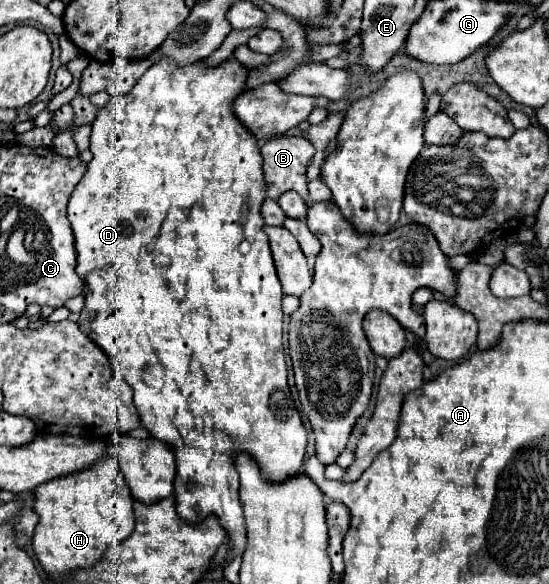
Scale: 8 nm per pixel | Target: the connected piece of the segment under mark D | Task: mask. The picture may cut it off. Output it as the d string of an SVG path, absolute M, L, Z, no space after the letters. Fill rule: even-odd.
M233 55L219 63L219 65L207 65L203 59L187 65L175 63L175 59L163 57L155 61L141 79L133 85L133 89L127 95L115 97L111 95L107 105L97 111L97 117L93 121L93 133L91 133L91 145L89 151L93 153L91 163L87 165L87 173L77 183L69 205L69 221L75 233L75 247L77 247L77 275L85 281L89 293L85 293L85 307L81 311L79 327L85 331L99 347L105 349L105 353L111 357L113 371L117 377L125 379L133 391L135 391L135 407L141 417L141 425L159 441L169 443L175 449L177 457L177 477L175 477L175 499L177 499L177 513L191 521L199 523L207 515L217 515L221 519L221 525L227 529L227 535L231 537L229 547L233 547L233 553L225 557L223 567L229 559L245 551L245 519L241 511L241 499L239 499L239 475L233 465L233 455L237 451L249 453L261 467L261 473L265 479L271 481L283 481L285 477L301 473L301 463L305 457L307 447L307 431L301 423L301 417L295 409L295 403L289 393L287 385L287 363L285 363L285 351L283 351L283 291L281 283L275 273L275 265L271 259L271 249L267 235L263 231L265 219L261 219L261 203L267 197L267 183L261 169L261 151L257 145L257 137L237 119L233 113L235 99L245 91L245 65L237 63ZM241 239L247 239L251 243L251 251L247 255L241 255L237 245Z

